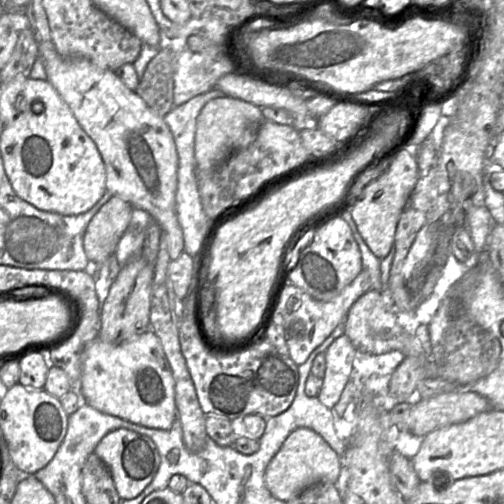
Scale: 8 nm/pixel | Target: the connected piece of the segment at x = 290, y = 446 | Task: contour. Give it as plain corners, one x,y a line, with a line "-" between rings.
301,427
289,434
280,450
270,460
265,469
264,482
272,496
287,502
314,484
335,483
340,470
340,456
315,431

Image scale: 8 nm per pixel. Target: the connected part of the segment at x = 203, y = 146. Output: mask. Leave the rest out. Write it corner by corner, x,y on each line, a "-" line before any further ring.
227,96
207,102
197,120
194,139
194,156
199,170
215,170
236,151
247,148
256,138
264,118
261,107

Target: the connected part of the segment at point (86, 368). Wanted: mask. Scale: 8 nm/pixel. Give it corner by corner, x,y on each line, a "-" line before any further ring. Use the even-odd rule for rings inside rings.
152,329
122,344
94,339
83,352
79,394
84,403
102,413
148,428
168,430
177,418
174,379

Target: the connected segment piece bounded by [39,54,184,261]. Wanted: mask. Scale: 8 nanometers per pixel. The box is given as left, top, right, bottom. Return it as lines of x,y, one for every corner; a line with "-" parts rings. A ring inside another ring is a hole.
60,54
58,58
55,59
43,59
40,55
39,58
43,61
44,68
47,75
47,80
53,85
56,91
59,93
61,98
71,109
73,115
78,121
82,129
87,133
87,135
94,141
98,151
102,157
106,170
106,189
112,196
118,196
123,200
130,203
133,208
139,208
146,211
152,219
159,225
161,230
166,234
167,239
167,249
169,253
170,260
176,260
179,258
183,252
184,240
183,232
179,225
177,214
176,214
176,190
177,190
177,171
178,171
178,155
176,151
176,146
174,139
169,127
164,122
164,117
159,117
154,111
152,111
144,100
136,94
135,91
128,89
122,81
119,79
118,75
110,70
102,69
91,61
85,58
65,58

